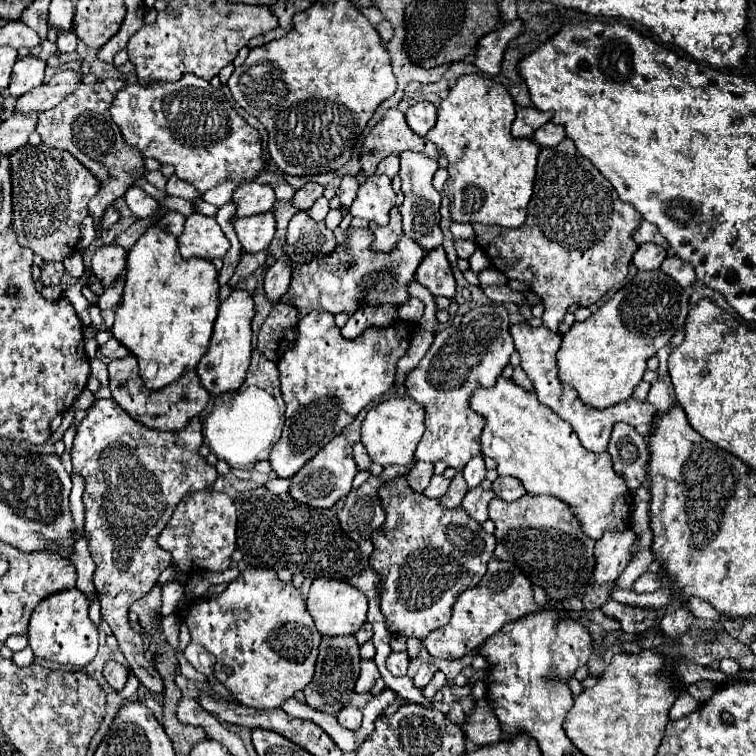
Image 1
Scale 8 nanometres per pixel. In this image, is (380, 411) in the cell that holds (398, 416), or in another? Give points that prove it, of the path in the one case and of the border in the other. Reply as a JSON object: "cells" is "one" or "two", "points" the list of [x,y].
{"cells":"one","points":[[390,409]]}

